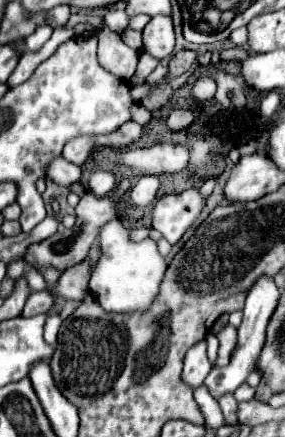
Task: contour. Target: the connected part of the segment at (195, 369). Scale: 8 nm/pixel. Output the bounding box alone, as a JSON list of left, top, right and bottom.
[181,341,211,389]

